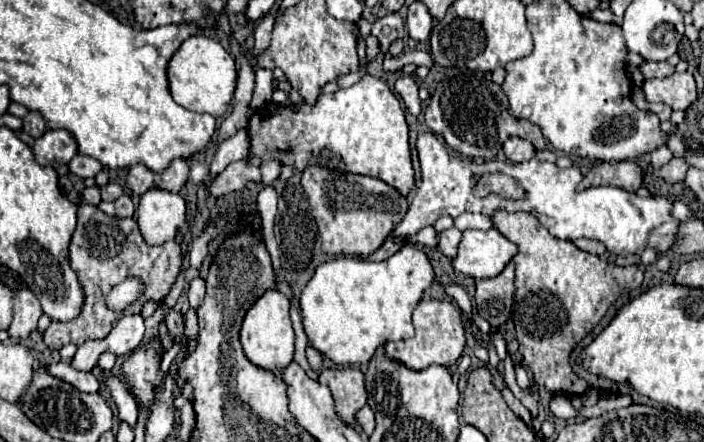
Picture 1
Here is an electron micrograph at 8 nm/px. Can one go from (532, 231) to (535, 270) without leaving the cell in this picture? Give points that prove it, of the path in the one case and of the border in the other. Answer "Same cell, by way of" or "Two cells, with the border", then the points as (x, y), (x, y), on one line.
Same cell, by way of (543, 250)

